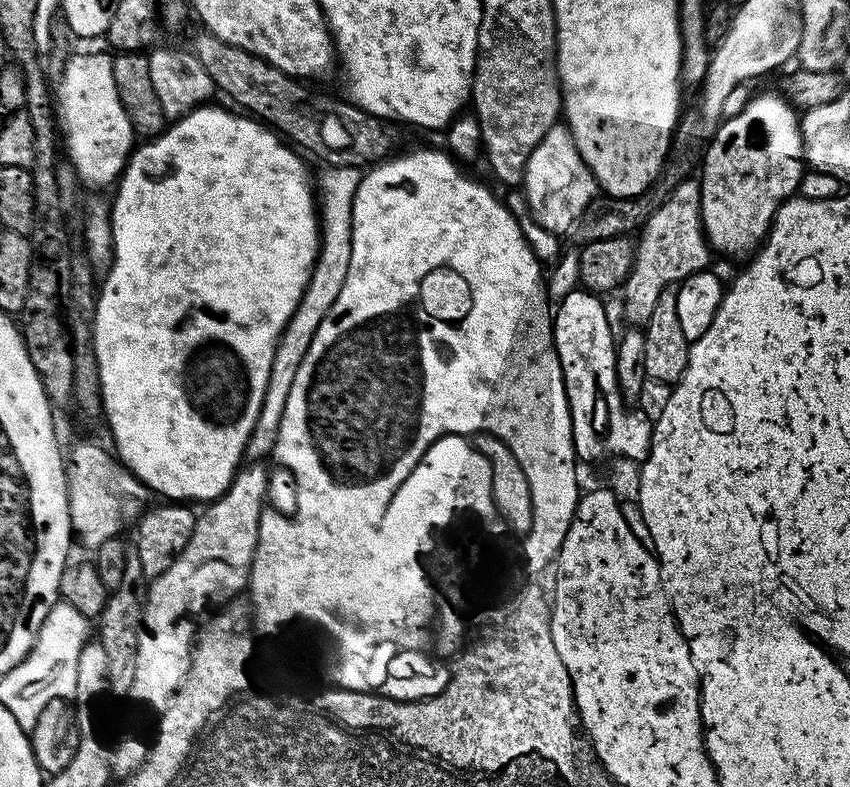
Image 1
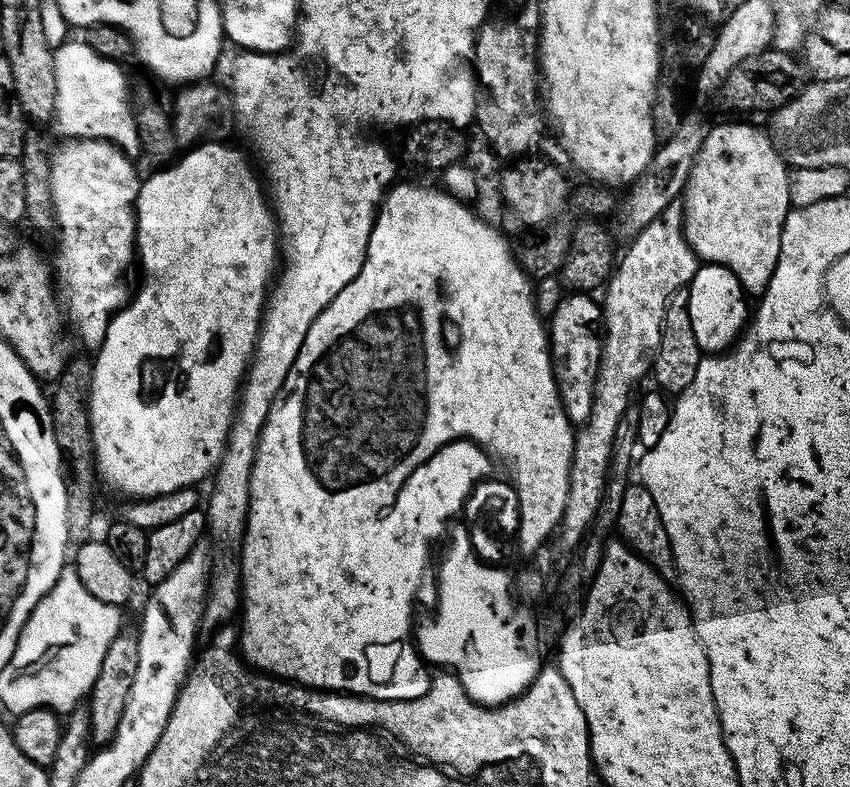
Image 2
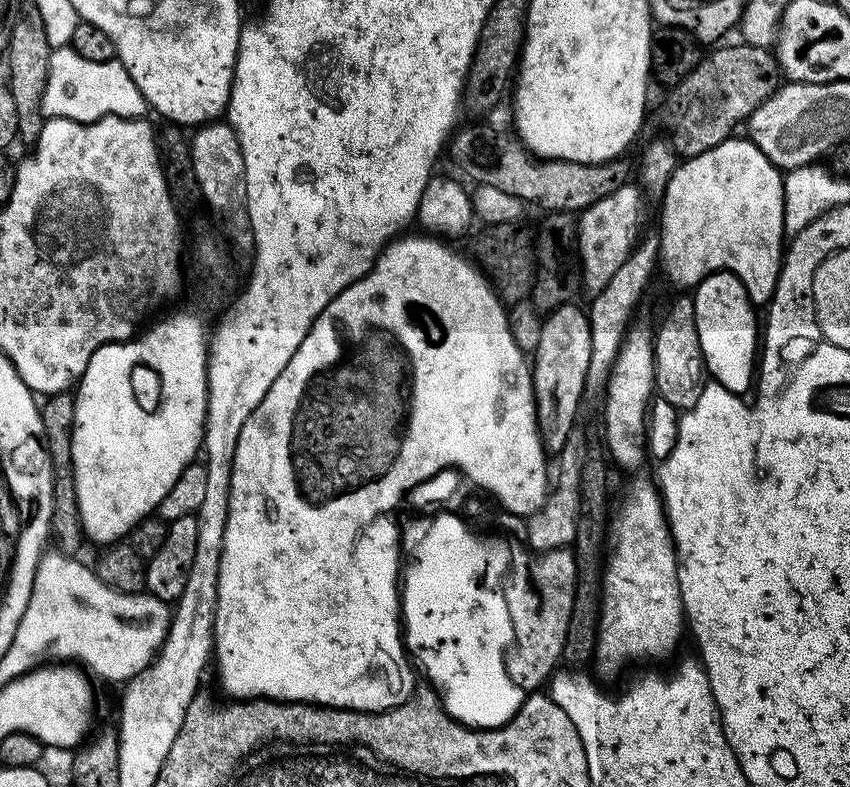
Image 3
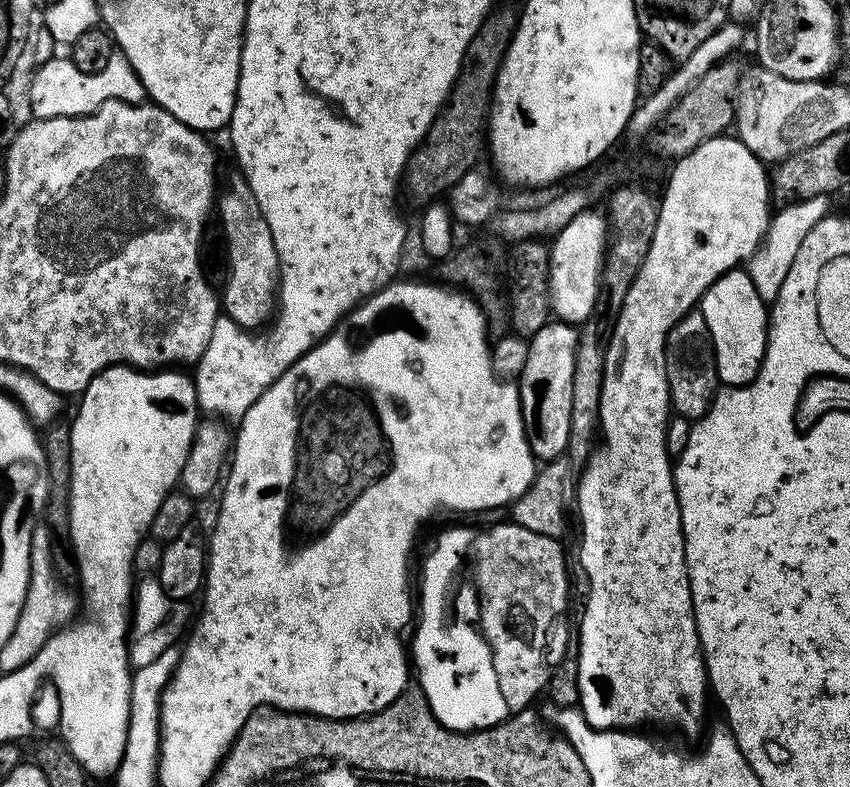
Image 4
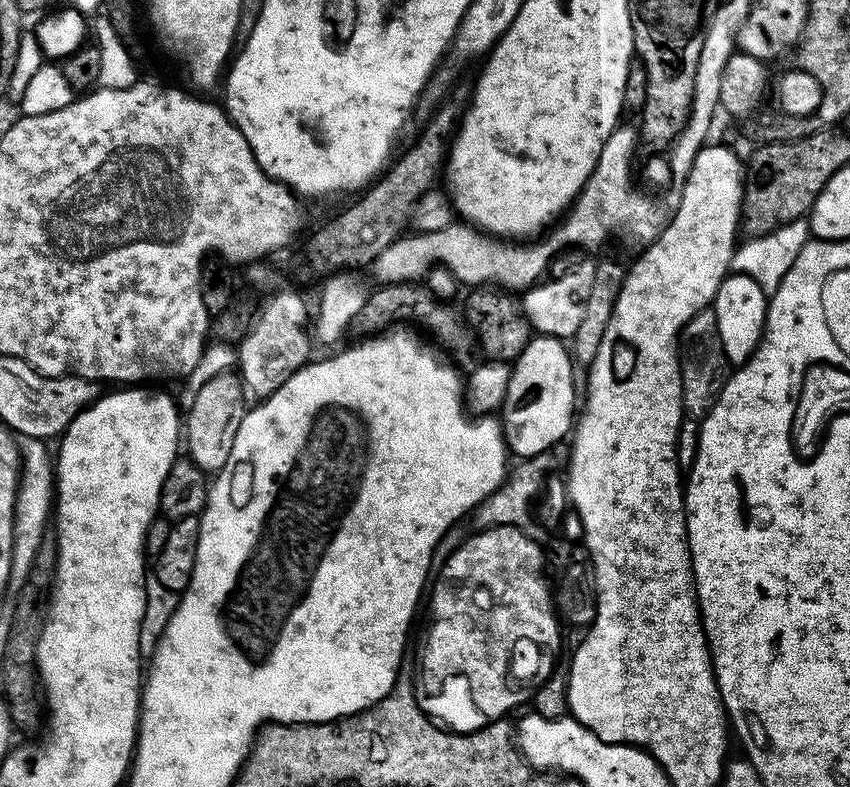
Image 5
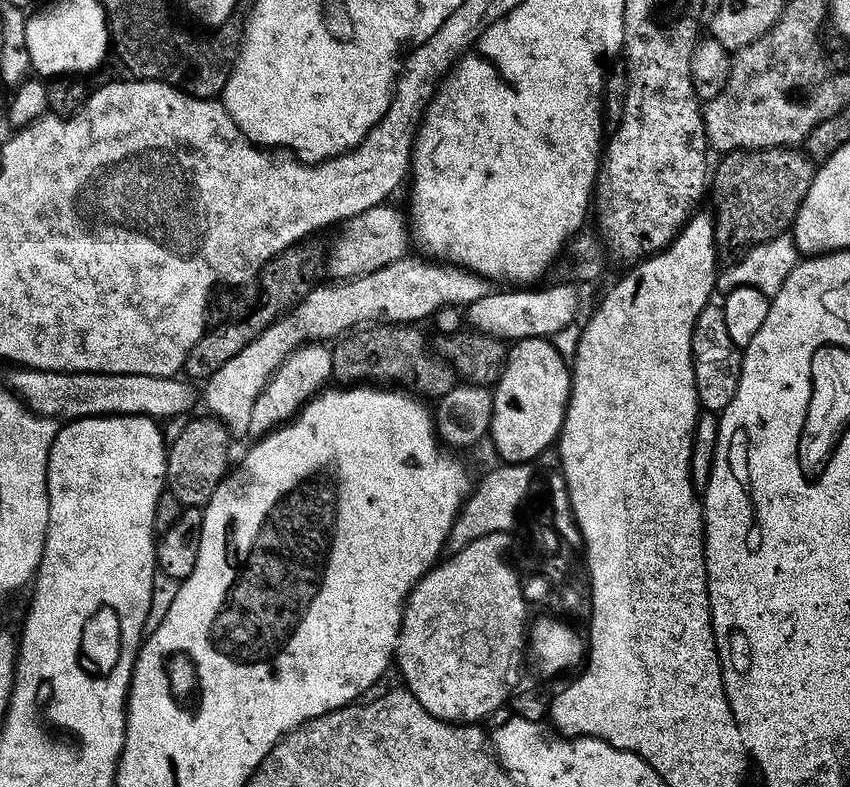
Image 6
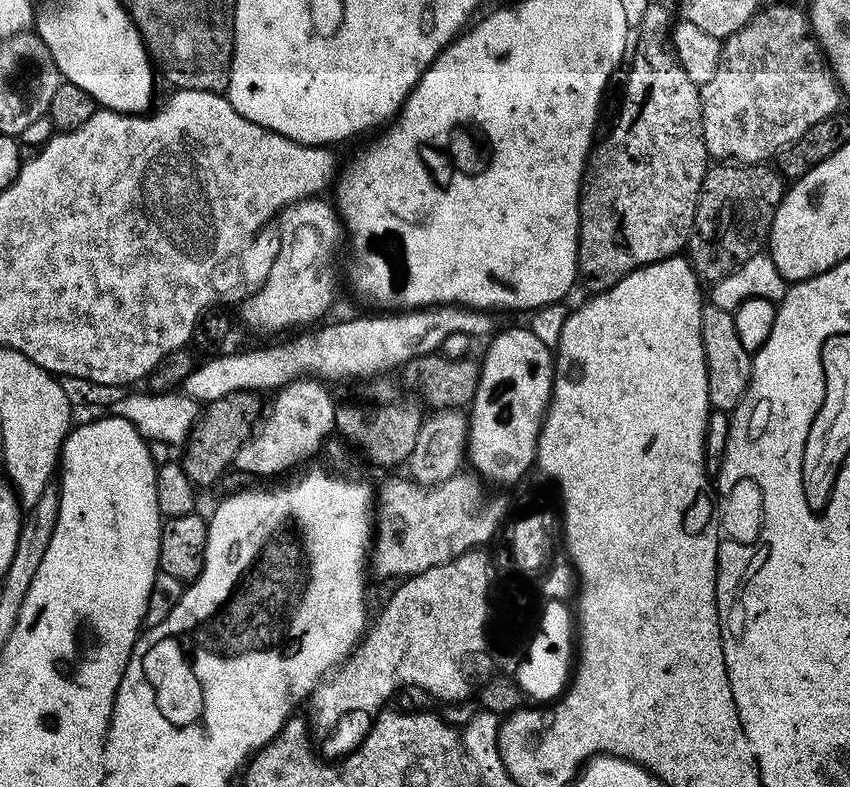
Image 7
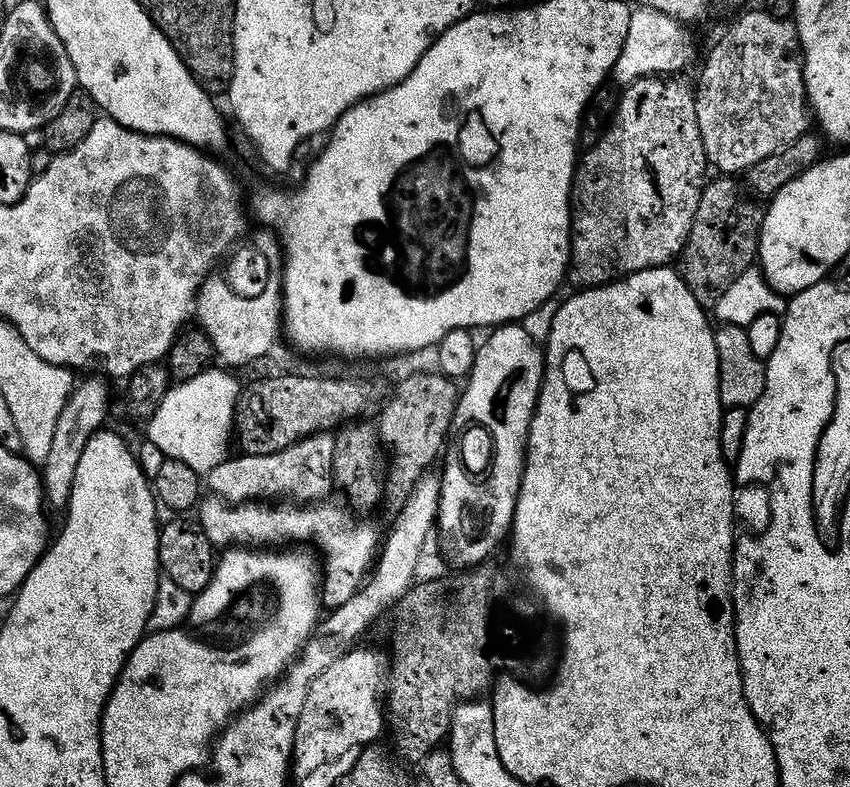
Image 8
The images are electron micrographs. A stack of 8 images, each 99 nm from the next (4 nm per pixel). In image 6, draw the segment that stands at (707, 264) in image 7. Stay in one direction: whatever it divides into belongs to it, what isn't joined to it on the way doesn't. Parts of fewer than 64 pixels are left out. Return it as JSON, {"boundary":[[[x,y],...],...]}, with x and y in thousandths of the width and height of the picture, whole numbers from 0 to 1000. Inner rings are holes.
{"boundary":[[[936,186],[926,188],[873,188],[869,193],[859,193],[846,199],[847,210],[841,210],[835,224],[835,254],[838,249],[838,291],[842,304],[842,324],[848,332],[869,330],[887,313],[908,305],[912,300],[921,300],[928,294],[939,272],[939,262],[944,262],[944,252],[948,252],[948,241],[953,241],[953,231],[958,226],[961,210],[951,199],[949,193]]]}

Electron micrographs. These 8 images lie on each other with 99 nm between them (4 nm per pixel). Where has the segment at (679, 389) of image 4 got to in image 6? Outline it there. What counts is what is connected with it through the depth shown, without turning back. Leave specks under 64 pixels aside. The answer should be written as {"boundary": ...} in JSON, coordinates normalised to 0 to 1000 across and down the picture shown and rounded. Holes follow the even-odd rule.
{"boundary":[[[835,384],[821,399],[814,421],[819,504],[824,507],[827,522],[846,526],[854,516],[859,516],[859,506],[864,506],[868,490],[872,456],[872,443],[867,442],[864,435],[859,435],[859,424],[854,421],[854,399],[851,390],[846,385]]]}

